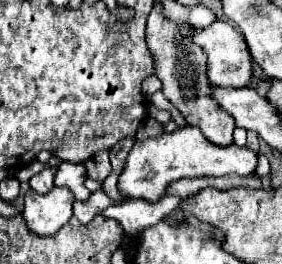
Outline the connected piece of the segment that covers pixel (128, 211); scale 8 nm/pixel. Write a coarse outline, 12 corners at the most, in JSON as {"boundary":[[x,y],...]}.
{"boundary":[[164,196],[158,204],[138,200],[106,208],[124,224],[128,236],[164,220],[180,196]]}

